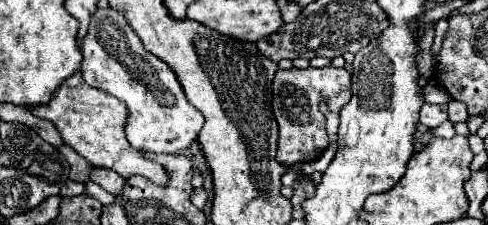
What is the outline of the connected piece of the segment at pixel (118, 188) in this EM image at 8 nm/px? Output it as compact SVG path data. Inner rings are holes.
M98 167L92 171L90 179L112 195L120 195L126 187L126 179L120 179L120 175L116 175L114 171L104 171L104 169L98 169Z

